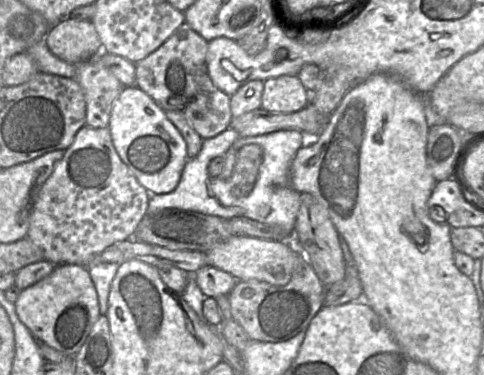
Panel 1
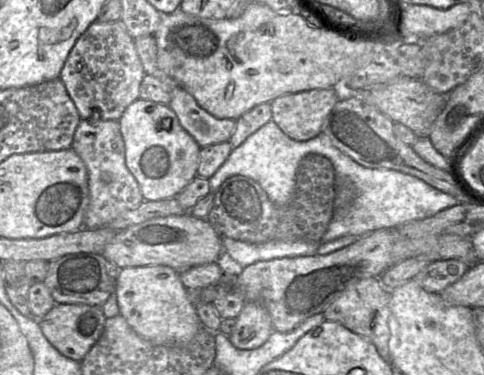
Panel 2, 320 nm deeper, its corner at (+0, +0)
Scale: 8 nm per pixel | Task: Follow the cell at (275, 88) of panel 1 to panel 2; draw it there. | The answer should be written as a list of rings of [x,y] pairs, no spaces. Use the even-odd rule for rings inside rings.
[[[336,88],[312,89],[274,99],[272,120],[291,139],[307,141],[318,136],[339,101]]]

